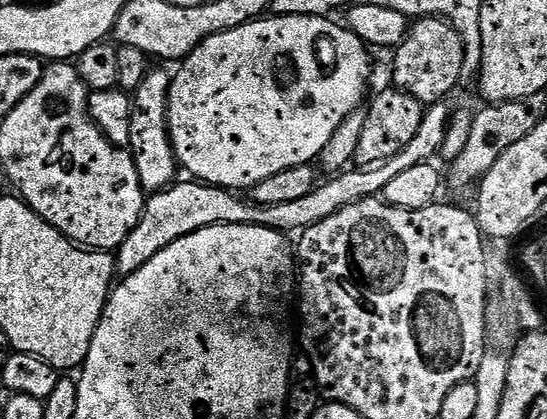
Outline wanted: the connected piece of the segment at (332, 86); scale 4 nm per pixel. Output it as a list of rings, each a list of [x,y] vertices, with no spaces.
[[[273,16],[252,20],[248,24],[238,26],[234,30],[226,30],[222,34],[214,34],[206,38],[190,55],[185,56],[180,69],[175,69],[172,85],[168,91],[168,133],[172,139],[172,149],[176,155],[176,163],[184,168],[189,177],[206,184],[229,190],[250,190],[256,184],[266,182],[273,174],[282,174],[282,170],[290,170],[294,166],[313,163],[321,150],[330,142],[334,130],[342,126],[350,113],[357,111],[365,103],[368,92],[368,79],[372,76],[372,60],[368,45],[363,44],[343,23],[335,24],[335,19],[326,16]]]

